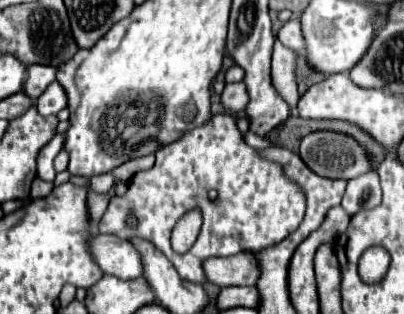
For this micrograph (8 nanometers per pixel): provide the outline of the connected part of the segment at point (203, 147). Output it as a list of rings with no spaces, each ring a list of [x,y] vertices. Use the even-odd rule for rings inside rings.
[[[215,114],[207,124],[187,132],[179,142],[159,148],[155,158],[157,160],[151,170],[139,172],[129,180],[127,192],[123,196],[113,196],[109,200],[109,206],[101,218],[99,232],[101,234],[115,234],[125,240],[139,236],[139,238],[153,242],[169,258],[169,262],[177,268],[177,272],[183,280],[203,284],[203,282],[207,282],[205,274],[203,274],[203,260],[205,258],[233,256],[233,254],[249,252],[249,250],[251,252],[263,250],[263,248],[287,238],[291,232],[297,230],[299,222],[303,220],[305,196],[299,190],[299,186],[295,186],[289,178],[285,178],[279,164],[263,160],[255,148],[251,148],[243,142],[241,132],[237,130],[235,118],[231,114]],[[209,188],[217,188],[217,192],[219,192],[219,198],[215,202],[211,202],[207,198]],[[193,208],[199,208],[203,214],[203,226],[201,226],[199,238],[187,254],[177,254],[169,242],[171,230],[179,222],[179,218]],[[131,212],[137,218],[137,224],[133,228],[127,224],[127,218],[131,216]]]

